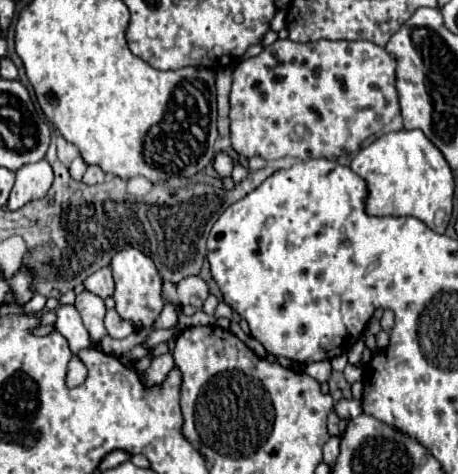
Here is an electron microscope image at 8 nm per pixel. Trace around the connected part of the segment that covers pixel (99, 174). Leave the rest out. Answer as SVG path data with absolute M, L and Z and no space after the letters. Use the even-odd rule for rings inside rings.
M89 165L89 167L87 167L87 173L83 175L83 181L89 183L89 185L103 183L103 179L105 179L105 173L103 173L103 169L97 167L97 165Z

